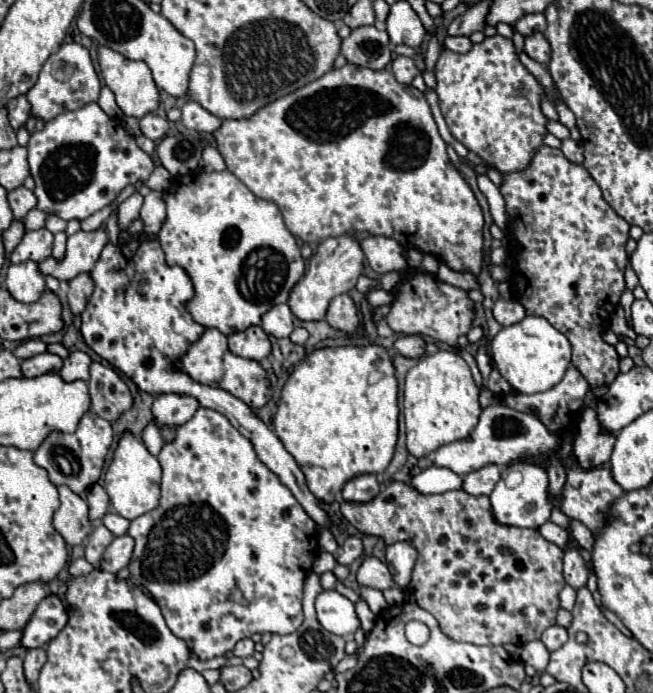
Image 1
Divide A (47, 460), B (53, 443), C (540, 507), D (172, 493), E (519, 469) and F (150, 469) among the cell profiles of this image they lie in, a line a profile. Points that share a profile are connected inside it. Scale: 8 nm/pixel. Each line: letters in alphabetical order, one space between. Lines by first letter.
A B
C E
D
F

